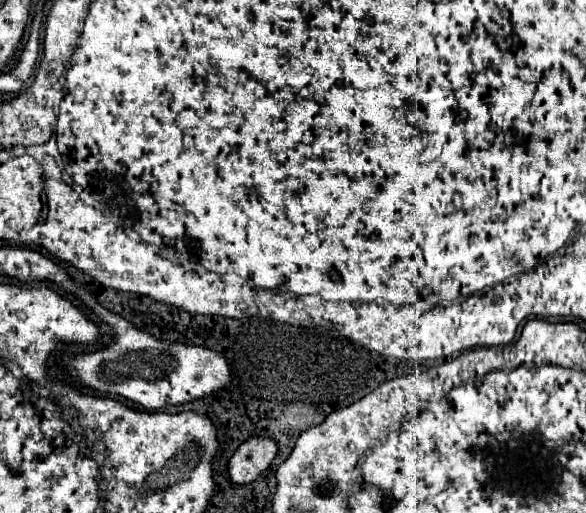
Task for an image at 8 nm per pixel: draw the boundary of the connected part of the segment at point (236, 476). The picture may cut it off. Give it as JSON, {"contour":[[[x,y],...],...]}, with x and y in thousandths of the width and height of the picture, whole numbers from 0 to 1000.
{"contour":[[[437,848],[420,856],[392,895],[389,906],[392,934],[406,945],[433,938],[451,914],[457,914],[471,883],[474,883],[474,867],[464,852]]]}

